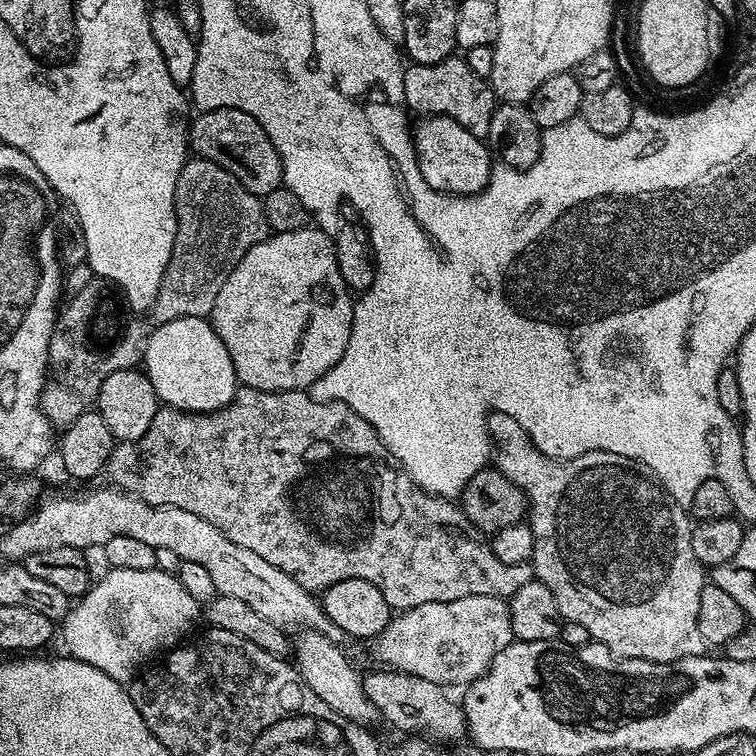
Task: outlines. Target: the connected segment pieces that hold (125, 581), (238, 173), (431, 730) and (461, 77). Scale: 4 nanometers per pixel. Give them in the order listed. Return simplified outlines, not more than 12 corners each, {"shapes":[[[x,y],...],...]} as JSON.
{"shapes":[[[111,567],[62,621],[71,659],[128,682],[201,605],[179,575]],[[210,108],[190,124],[195,155],[250,194],[283,185],[284,166],[246,110]],[[363,677],[396,728],[449,746],[468,736],[464,709],[426,678]],[[453,54],[409,63],[404,102],[417,117],[454,118],[484,138],[497,99]]]}

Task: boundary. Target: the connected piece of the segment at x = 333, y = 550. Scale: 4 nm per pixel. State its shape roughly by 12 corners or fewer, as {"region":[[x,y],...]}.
{"region":[[157,407],[106,476],[322,594],[507,598],[459,503],[362,414]]}

